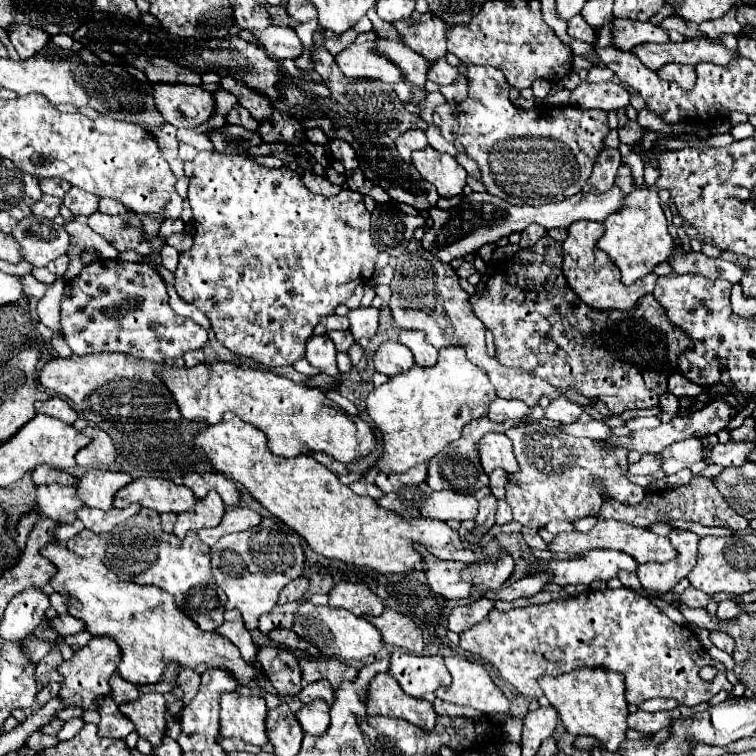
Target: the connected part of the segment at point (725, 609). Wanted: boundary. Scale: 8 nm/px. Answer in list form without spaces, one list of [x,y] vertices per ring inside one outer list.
[[[721,601],[719,609],[717,609],[717,617],[719,619],[735,619],[741,613],[741,609],[735,605],[735,601]]]

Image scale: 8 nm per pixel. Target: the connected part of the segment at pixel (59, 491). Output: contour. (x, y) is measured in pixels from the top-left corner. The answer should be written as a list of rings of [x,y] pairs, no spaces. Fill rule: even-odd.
[[[41,485],[37,487],[37,505],[45,517],[55,521],[59,519],[61,523],[73,523],[77,519],[77,509],[85,503],[77,499],[77,487]]]

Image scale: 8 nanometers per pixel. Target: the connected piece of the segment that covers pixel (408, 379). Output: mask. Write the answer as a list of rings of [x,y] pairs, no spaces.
[[[463,345],[443,347],[435,367],[413,365],[407,373],[391,377],[367,397],[367,413],[383,437],[383,453],[377,467],[403,473],[417,463],[429,461],[447,443],[457,441],[467,423],[485,417],[495,397],[497,393],[487,373],[467,359]]]

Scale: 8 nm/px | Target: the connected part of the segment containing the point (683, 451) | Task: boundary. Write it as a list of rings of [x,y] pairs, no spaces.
[[[687,439],[687,441],[673,443],[661,451],[661,455],[663,455],[661,469],[667,475],[675,475],[677,471],[689,469],[693,463],[701,461],[703,453],[705,453],[705,447],[699,439]]]

